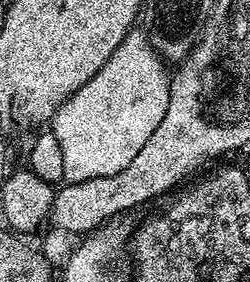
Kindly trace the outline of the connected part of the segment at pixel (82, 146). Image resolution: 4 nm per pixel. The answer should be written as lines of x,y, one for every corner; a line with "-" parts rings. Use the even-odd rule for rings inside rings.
130,31
115,47
115,53
103,63
103,67
71,99
64,101
57,109
51,122
51,131
55,139
59,139
59,148
63,150
63,171
65,181
86,181
87,179
99,179
107,175
115,175
139,155
143,143
151,139
155,127
163,115
167,115
167,99
169,98
169,82
171,73
166,62
151,47
151,43
145,37
144,32

